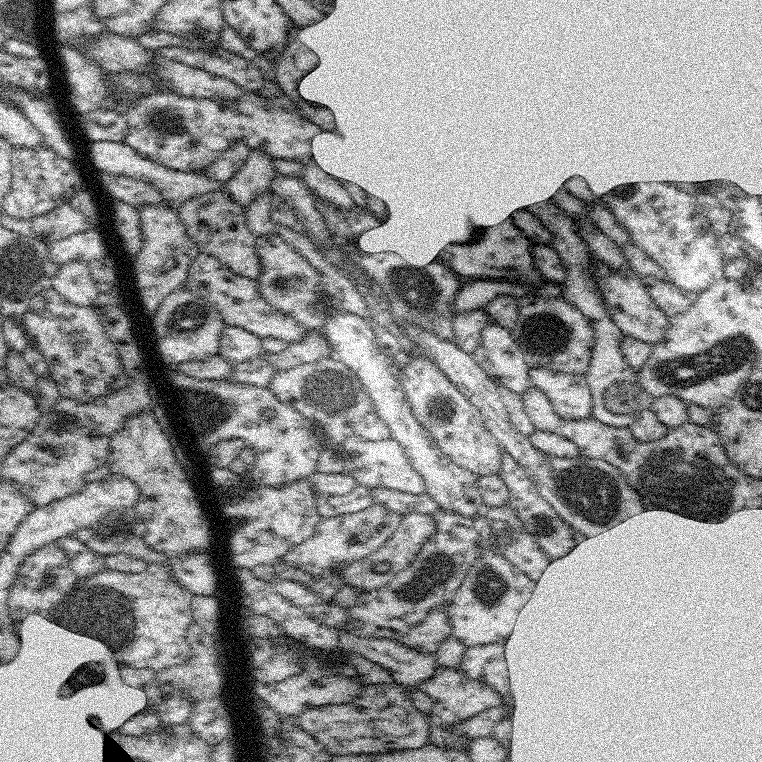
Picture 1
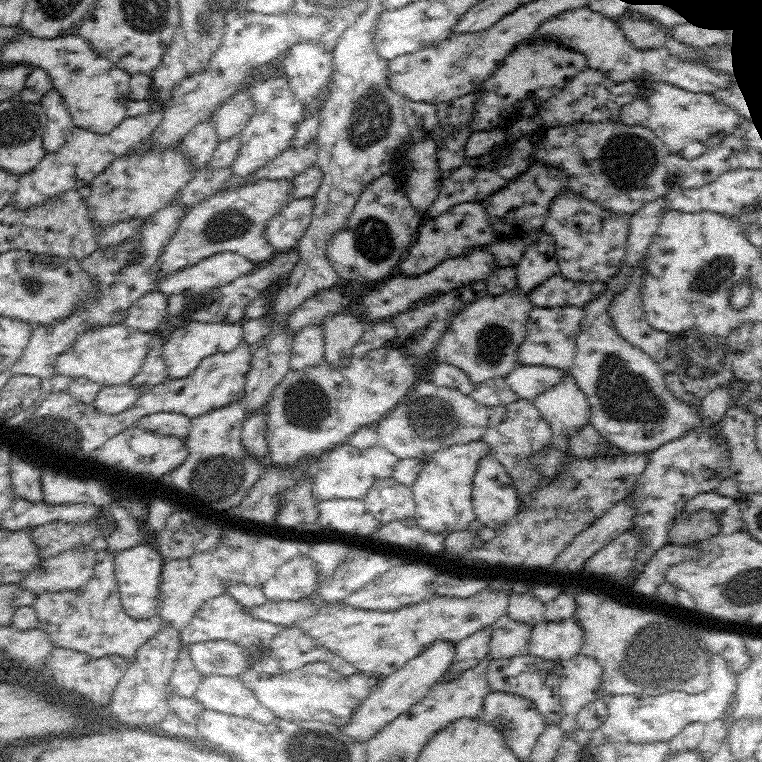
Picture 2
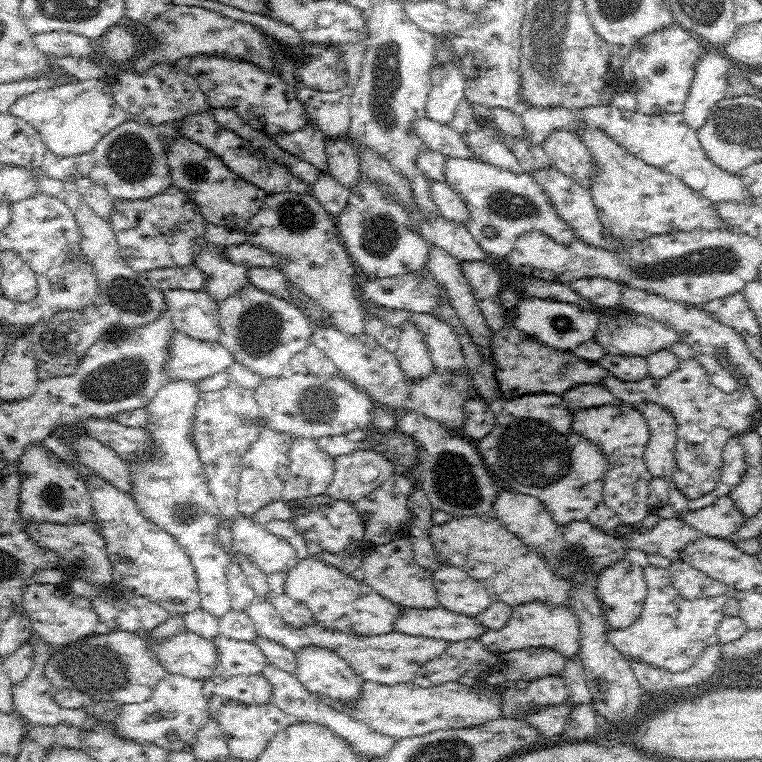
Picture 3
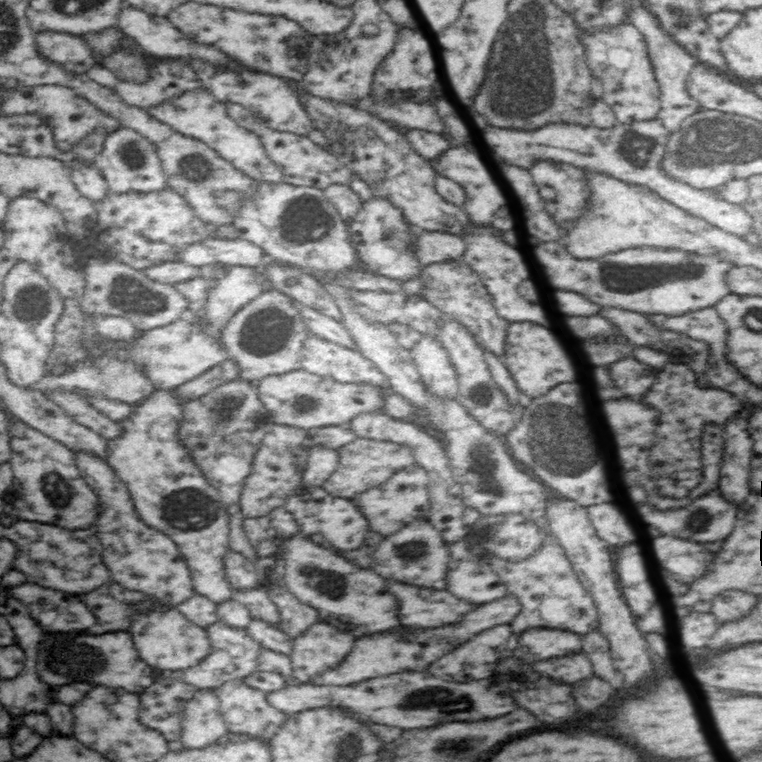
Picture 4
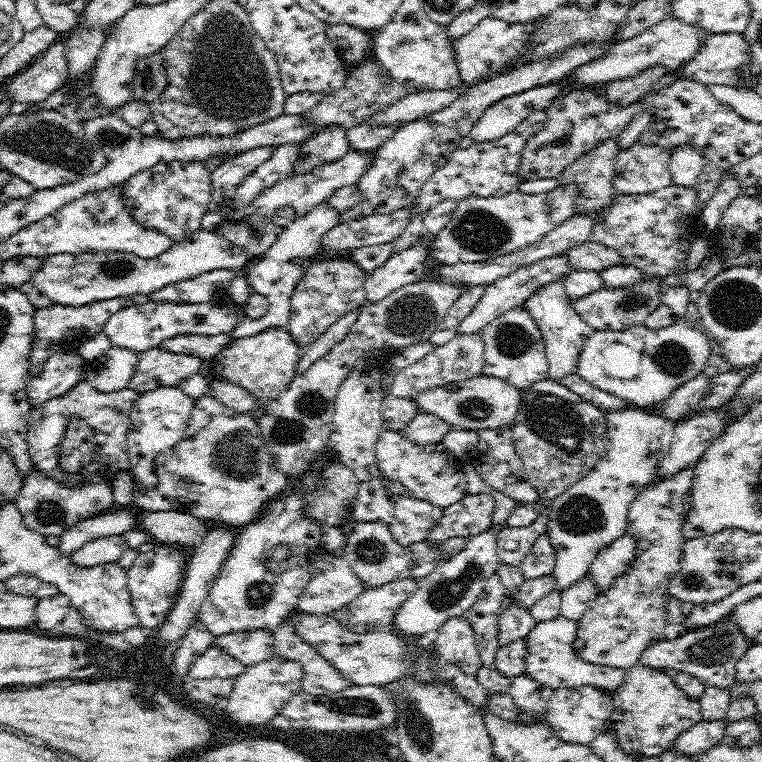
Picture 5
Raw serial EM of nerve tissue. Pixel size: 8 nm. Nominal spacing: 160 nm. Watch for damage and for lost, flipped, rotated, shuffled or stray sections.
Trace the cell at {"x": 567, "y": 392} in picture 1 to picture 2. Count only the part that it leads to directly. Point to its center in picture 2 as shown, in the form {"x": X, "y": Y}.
{"x": 184, "y": 349}

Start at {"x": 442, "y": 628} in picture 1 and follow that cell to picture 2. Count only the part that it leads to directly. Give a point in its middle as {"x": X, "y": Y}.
{"x": 376, "y": 644}

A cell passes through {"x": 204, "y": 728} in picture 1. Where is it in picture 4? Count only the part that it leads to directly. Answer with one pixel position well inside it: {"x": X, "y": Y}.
{"x": 245, "y": 709}

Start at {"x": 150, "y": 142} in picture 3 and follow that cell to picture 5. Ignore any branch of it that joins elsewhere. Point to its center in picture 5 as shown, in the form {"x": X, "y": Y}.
{"x": 645, "y": 168}

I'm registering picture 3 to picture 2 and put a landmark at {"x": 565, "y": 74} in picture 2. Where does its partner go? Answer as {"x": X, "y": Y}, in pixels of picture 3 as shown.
{"x": 195, "y": 70}

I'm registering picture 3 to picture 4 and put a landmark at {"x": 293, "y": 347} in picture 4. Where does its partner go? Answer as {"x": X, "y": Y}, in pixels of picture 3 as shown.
{"x": 279, "y": 353}

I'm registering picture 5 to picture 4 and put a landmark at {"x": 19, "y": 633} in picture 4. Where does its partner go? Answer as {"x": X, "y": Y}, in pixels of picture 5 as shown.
{"x": 745, "y": 634}

